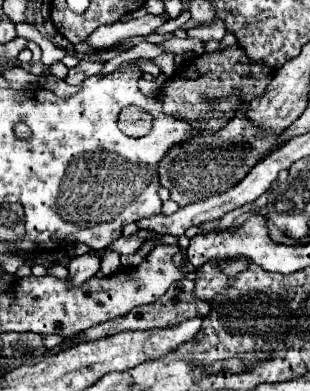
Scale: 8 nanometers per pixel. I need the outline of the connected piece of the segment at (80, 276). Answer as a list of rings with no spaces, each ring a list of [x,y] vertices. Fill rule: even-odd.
[[[84,254],[84,256],[68,258],[66,268],[68,268],[68,284],[72,288],[76,288],[100,270],[100,256],[98,254]]]

